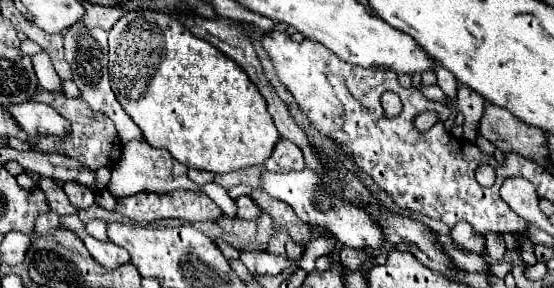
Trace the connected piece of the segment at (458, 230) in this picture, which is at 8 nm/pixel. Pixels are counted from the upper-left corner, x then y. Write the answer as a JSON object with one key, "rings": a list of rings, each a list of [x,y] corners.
{"rings":[[[467,222],[455,224],[455,226],[451,228],[451,238],[453,238],[453,242],[455,242],[457,246],[461,246],[461,248],[467,250],[467,252],[477,252],[477,254],[481,254],[483,248],[485,248],[485,236],[477,234],[477,232],[471,228],[471,224],[467,224]]]}

